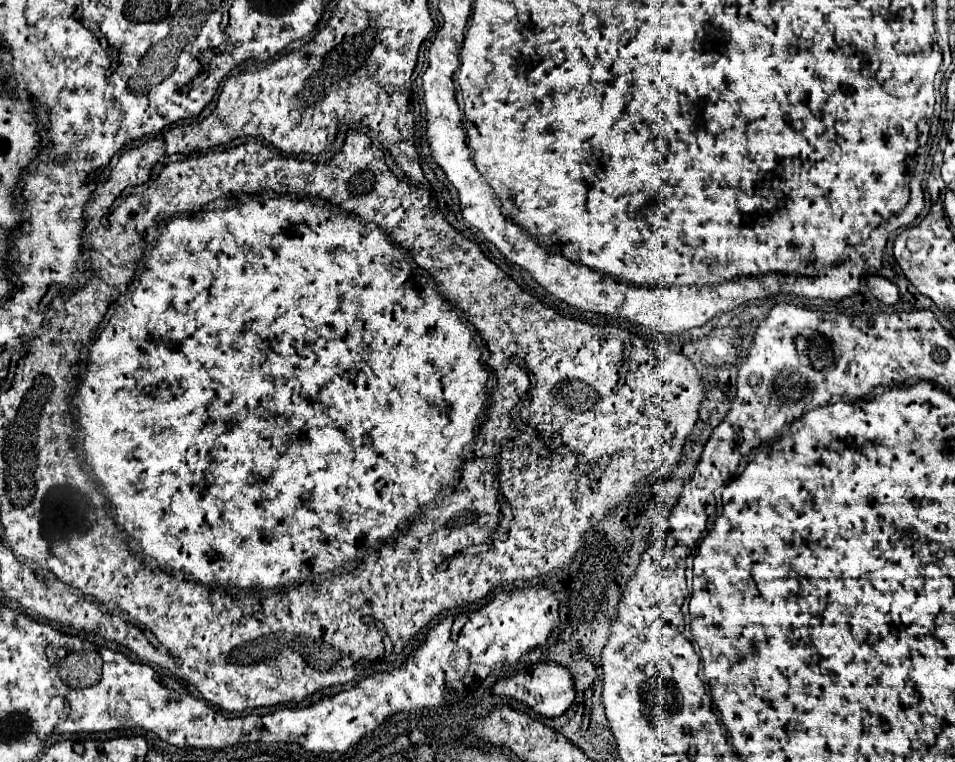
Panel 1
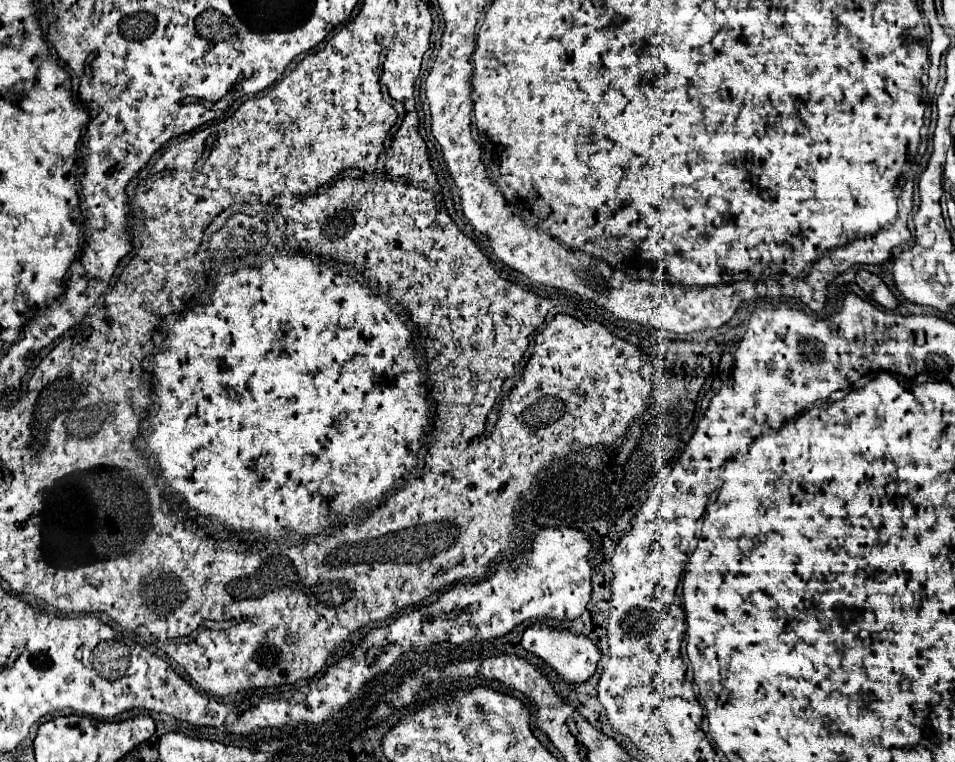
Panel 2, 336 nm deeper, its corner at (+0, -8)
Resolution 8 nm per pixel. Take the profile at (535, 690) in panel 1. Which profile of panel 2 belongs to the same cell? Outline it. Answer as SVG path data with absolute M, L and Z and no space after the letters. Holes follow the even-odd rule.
M530 626L522 636L522 648L526 652L532 652L534 656L542 658L548 668L552 668L566 684L578 686L586 682L594 672L596 664L600 660L600 652L594 646L594 642L582 634L572 634L568 630L554 630L548 626Z

